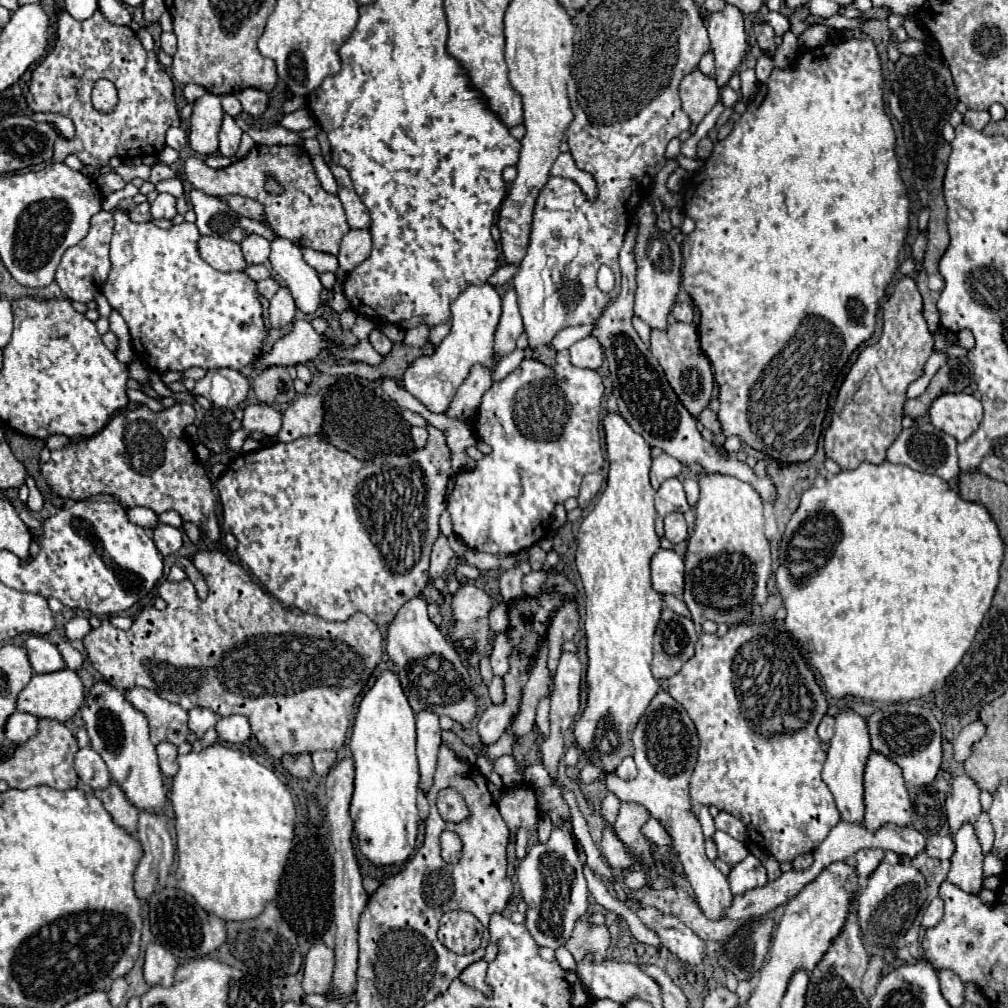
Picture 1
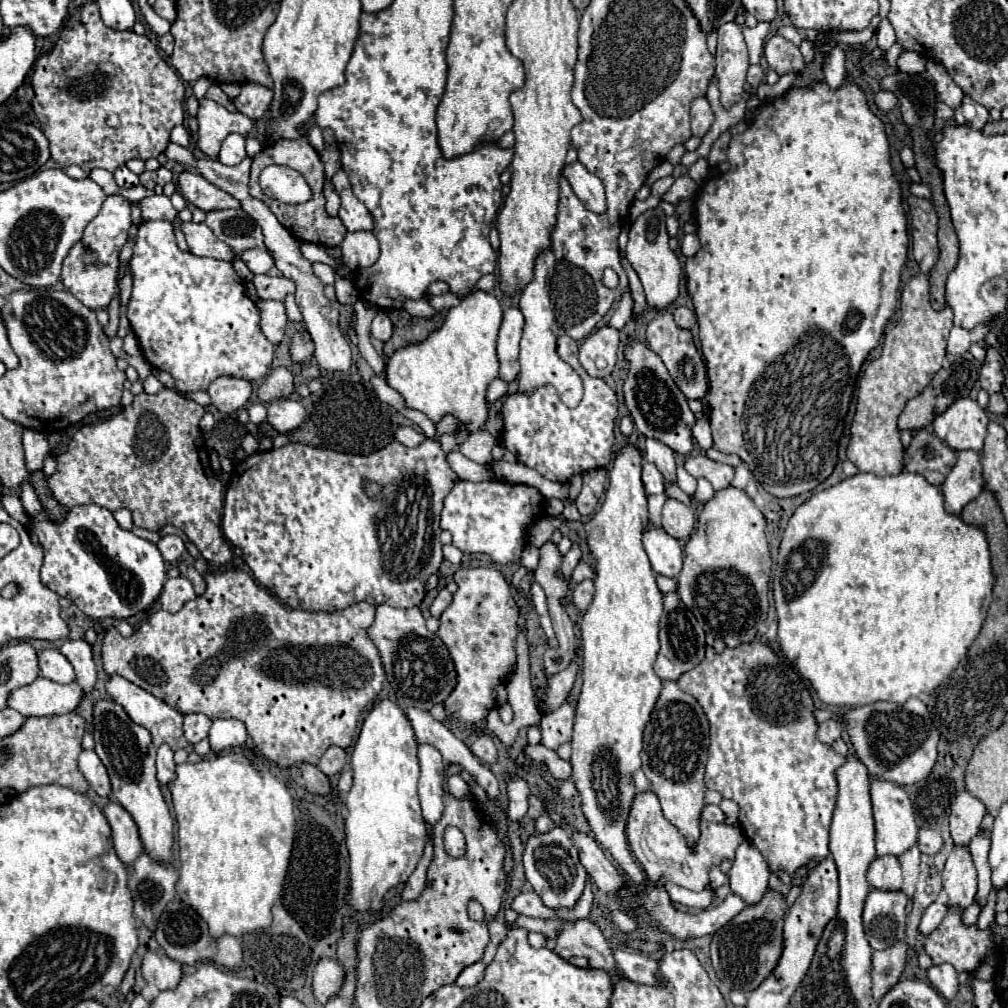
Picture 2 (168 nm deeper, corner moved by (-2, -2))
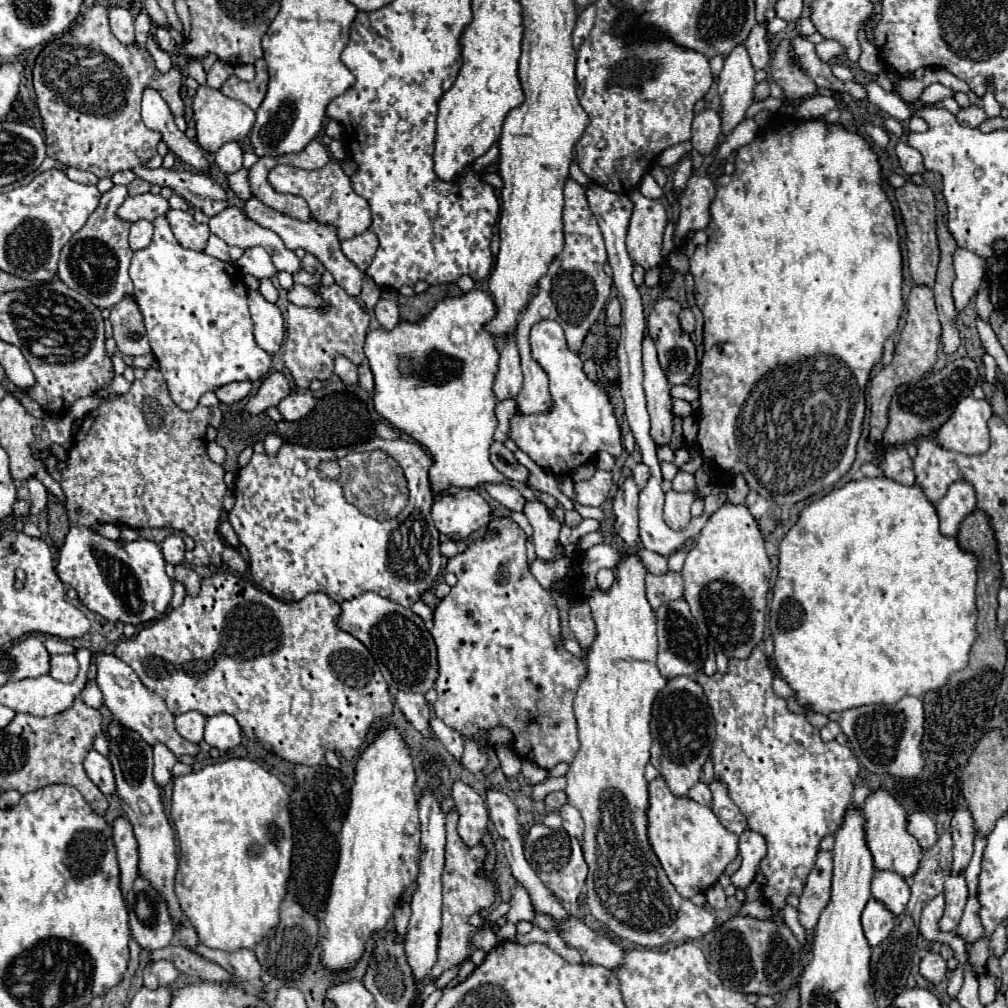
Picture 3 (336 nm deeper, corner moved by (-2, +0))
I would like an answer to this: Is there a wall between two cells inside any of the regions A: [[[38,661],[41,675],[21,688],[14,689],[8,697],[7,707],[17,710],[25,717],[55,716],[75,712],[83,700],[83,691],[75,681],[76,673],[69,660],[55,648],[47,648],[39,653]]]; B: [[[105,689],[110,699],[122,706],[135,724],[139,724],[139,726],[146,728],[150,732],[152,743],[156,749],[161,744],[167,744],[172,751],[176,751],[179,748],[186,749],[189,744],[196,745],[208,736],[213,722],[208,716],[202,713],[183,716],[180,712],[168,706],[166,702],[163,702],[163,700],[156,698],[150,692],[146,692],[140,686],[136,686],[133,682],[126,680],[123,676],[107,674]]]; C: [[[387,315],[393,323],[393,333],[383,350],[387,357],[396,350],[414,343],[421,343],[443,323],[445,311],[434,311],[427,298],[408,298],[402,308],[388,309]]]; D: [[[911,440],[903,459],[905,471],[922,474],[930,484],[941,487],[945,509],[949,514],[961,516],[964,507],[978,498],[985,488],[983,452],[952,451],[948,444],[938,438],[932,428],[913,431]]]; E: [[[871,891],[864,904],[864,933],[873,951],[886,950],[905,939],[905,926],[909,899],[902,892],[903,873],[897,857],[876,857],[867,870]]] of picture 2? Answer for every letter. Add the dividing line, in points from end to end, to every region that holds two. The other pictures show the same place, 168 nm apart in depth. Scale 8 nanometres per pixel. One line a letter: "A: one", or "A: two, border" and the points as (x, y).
A: two, border (40, 675), (57, 683), (74, 681)
B: two, border (183, 716), (182, 731), (189, 743)
C: two, border (402, 307), (417, 316), (430, 317), (436, 312)
D: two, border (957, 452), (955, 463), (947, 473), (941, 486)
E: two, border (871, 889), (886, 890), (901, 891)

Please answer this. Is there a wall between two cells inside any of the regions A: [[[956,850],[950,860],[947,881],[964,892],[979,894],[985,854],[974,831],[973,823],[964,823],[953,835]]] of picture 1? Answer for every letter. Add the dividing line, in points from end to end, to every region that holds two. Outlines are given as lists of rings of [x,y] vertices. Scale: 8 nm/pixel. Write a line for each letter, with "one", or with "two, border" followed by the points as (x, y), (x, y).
A: one

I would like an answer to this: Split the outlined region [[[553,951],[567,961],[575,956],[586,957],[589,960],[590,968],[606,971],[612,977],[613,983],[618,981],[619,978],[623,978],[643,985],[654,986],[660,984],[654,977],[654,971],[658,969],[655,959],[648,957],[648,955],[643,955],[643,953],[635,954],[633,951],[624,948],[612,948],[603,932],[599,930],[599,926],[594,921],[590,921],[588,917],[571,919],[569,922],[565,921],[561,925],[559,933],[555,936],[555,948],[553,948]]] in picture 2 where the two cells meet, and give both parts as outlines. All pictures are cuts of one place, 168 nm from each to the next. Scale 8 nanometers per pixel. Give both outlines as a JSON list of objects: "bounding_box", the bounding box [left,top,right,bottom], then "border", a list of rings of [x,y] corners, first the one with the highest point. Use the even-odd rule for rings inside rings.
[{"bounding_box":[553,917,620,983],"border":[[[588,917],[565,921],[555,936],[553,951],[567,961],[575,956],[586,957],[590,968],[606,971],[613,983],[620,978],[614,969],[612,946],[599,930],[599,926]]]},{"bounding_box":[612,948,660,985],"border":[[[612,948],[612,955],[615,961],[614,969],[620,978],[643,985],[660,984],[654,977],[654,971],[658,969],[655,959],[643,953],[635,954],[624,948]]]}]

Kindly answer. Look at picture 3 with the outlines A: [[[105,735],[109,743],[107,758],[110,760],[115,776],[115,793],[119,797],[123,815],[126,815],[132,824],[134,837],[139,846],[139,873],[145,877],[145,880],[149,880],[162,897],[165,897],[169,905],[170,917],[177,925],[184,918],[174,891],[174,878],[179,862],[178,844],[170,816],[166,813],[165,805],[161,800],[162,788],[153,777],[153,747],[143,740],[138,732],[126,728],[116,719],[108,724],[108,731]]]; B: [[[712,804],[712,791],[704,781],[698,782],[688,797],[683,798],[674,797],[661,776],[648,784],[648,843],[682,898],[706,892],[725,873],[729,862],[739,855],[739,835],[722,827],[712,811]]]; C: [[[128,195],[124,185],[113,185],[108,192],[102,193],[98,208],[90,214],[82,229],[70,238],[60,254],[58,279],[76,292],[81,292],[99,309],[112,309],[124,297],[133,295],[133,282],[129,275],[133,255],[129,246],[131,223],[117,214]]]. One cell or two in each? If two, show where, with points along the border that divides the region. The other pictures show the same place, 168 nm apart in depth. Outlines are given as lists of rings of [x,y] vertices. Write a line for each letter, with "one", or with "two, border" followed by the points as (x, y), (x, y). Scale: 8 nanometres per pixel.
A: one
B: two, border (688, 797), (699, 803), (710, 807)
C: one

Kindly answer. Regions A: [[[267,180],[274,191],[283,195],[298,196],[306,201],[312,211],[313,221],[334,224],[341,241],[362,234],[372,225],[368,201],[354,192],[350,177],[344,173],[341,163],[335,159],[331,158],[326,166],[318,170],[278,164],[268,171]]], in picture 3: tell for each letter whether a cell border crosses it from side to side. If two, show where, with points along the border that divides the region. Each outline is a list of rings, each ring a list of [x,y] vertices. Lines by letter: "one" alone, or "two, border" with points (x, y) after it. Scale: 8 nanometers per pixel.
A: one

